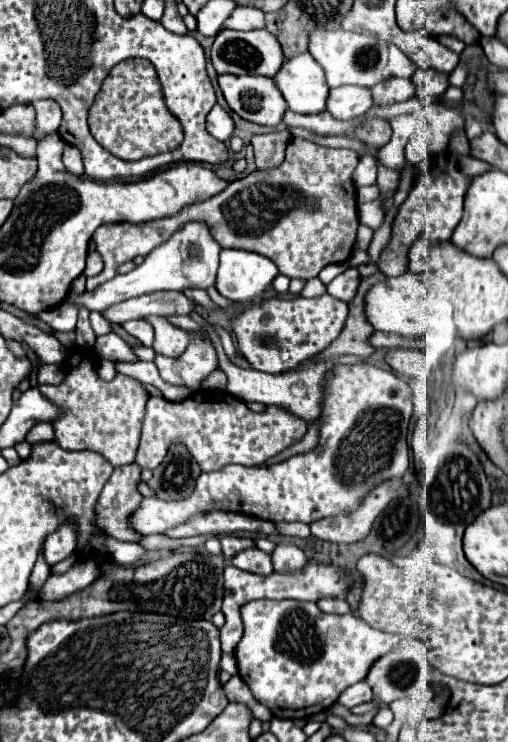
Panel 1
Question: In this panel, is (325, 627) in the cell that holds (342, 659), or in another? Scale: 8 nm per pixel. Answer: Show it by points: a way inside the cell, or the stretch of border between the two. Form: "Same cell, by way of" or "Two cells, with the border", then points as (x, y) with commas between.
Same cell, by way of (329, 644)

